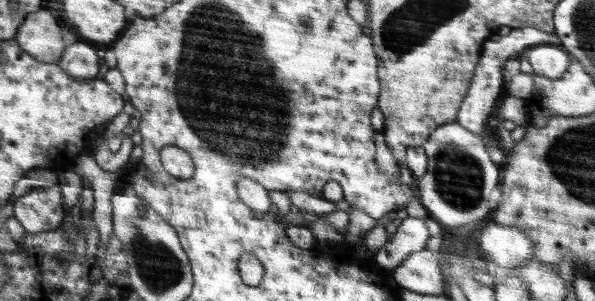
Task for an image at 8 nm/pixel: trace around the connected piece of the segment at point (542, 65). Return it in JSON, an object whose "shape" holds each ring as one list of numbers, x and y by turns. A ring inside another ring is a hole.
{"shape":[[536,45,524,52,532,65,533,74,558,79,570,65,571,55,558,45]]}

